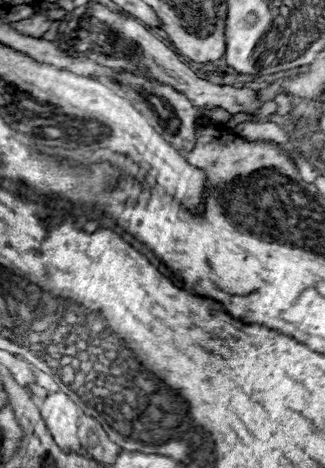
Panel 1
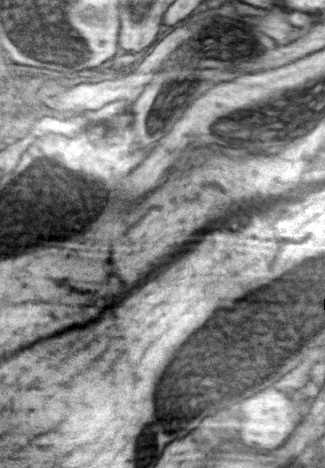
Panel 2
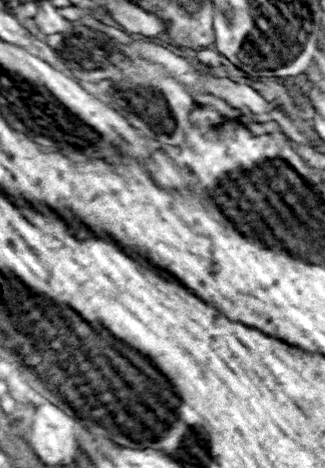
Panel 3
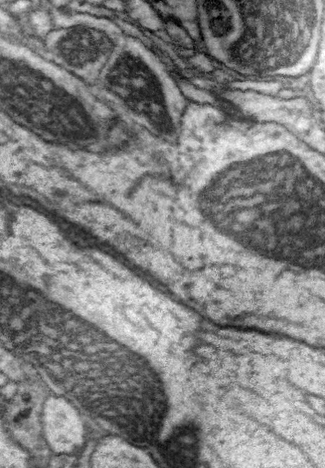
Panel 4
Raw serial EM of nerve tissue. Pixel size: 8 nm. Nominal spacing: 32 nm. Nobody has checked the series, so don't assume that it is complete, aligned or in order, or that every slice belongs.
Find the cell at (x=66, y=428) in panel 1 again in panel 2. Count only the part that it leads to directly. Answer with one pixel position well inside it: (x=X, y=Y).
(x=269, y=416)

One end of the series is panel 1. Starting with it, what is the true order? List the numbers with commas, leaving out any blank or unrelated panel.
1, 2, 3, 4

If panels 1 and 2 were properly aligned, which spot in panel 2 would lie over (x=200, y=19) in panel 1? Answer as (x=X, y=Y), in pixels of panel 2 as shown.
(x=138, y=7)

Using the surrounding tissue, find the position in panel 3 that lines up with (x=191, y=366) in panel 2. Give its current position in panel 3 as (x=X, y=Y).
(x=125, y=377)

